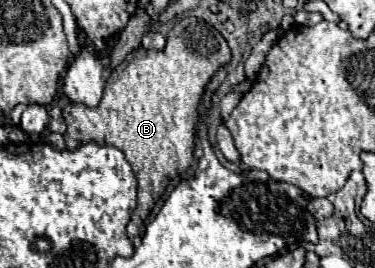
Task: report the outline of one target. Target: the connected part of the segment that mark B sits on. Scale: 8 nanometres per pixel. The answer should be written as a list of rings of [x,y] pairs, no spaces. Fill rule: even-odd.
[[[194,16],[178,20],[168,32],[162,52],[136,50],[126,62],[112,70],[106,80],[104,96],[96,108],[68,104],[62,110],[66,122],[66,148],[76,150],[76,142],[114,144],[120,148],[138,178],[138,208],[134,212],[146,220],[170,180],[186,172],[192,164],[200,98],[210,78],[226,66],[230,58],[230,46],[216,28]]]

